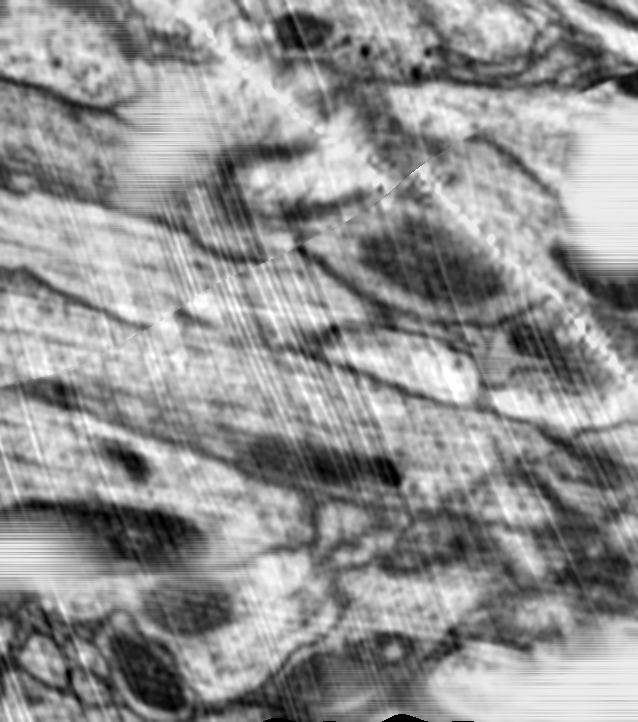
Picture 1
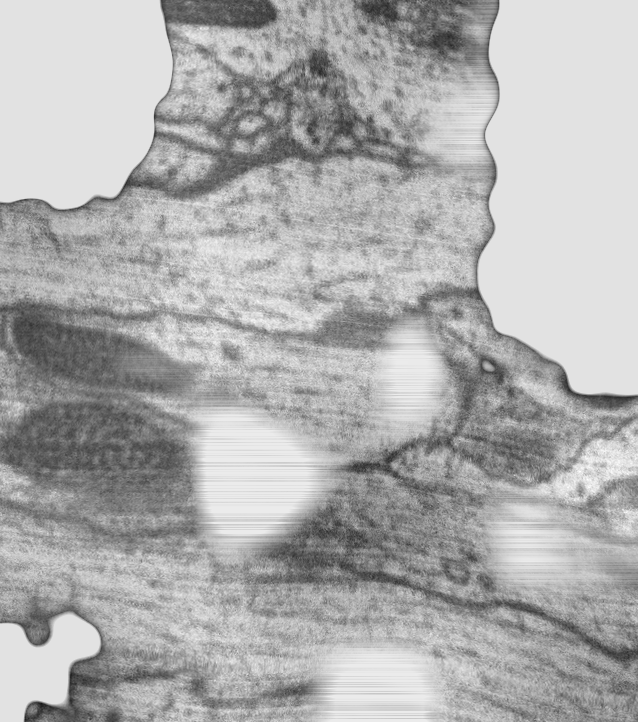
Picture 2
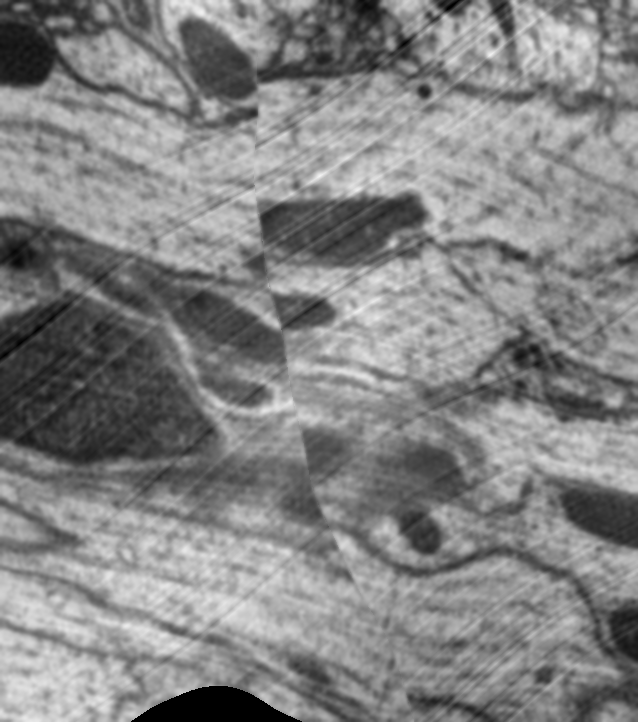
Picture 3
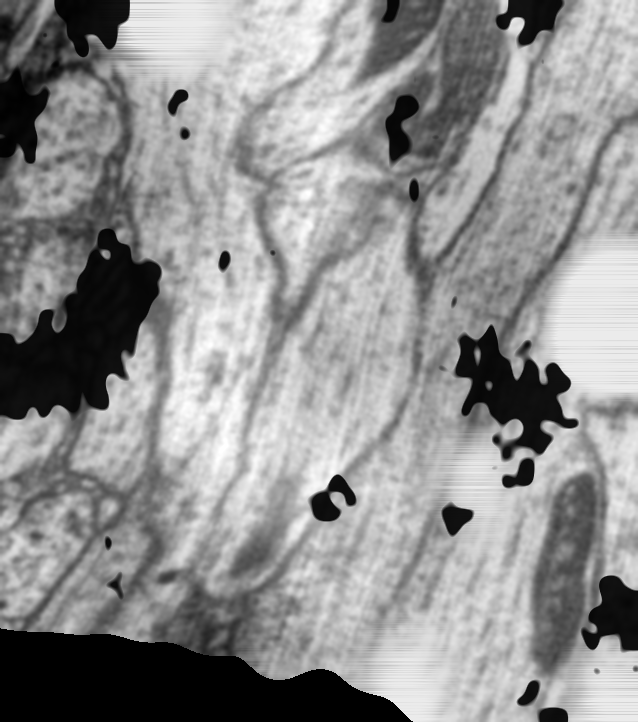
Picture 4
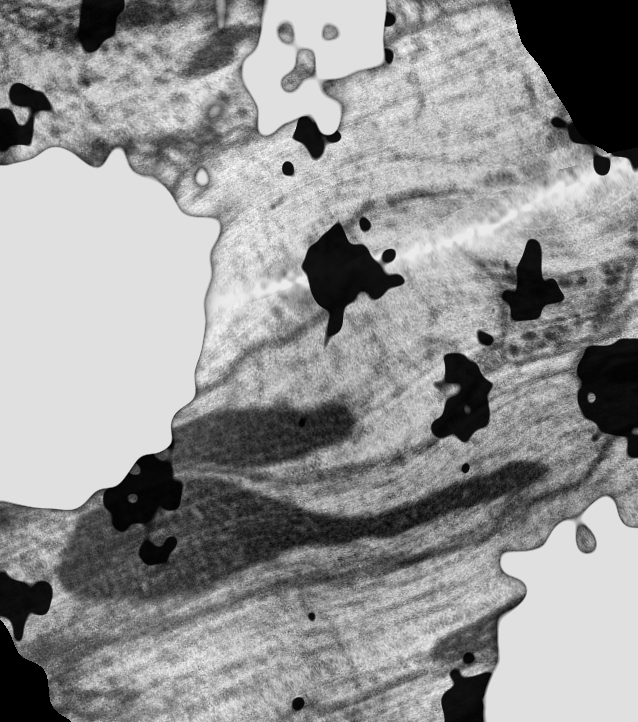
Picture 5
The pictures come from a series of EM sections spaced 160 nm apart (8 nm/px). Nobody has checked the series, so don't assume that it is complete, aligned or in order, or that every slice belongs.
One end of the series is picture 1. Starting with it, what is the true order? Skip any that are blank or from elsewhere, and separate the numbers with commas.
1, 4, 2, 5, 3

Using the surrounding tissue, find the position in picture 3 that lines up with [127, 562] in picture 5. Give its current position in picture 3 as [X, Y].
[48, 374]

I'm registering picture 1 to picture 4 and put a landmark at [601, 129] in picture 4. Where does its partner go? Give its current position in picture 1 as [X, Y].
[546, 516]

